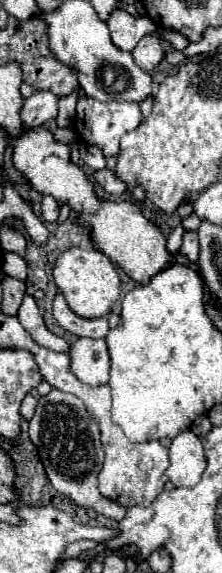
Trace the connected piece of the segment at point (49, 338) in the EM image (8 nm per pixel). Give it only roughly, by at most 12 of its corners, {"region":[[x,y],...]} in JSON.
{"region":[[31,295],[23,299],[17,317],[41,347],[67,351],[69,343],[45,327]]}

